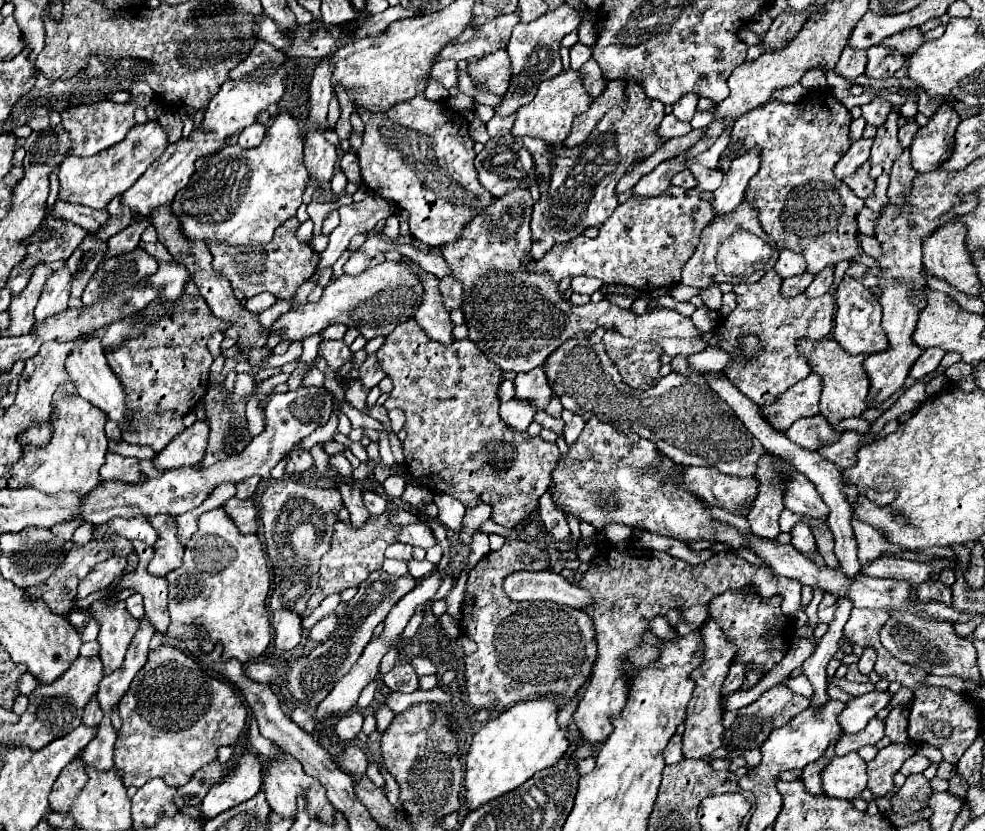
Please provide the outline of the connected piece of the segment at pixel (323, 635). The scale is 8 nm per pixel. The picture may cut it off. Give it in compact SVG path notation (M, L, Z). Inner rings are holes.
M331 612L329 616L325 616L323 620L319 620L319 622L311 628L309 638L315 640L315 642L323 642L323 640L327 640L327 638L335 632L335 628L337 628L337 624L339 624L337 620L339 620L339 616L337 616L335 612Z

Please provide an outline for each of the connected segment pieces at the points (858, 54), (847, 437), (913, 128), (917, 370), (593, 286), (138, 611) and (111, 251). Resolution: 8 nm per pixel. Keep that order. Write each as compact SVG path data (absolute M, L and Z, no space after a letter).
M845 46L841 56L839 56L839 62L835 66L837 74L841 74L843 78L857 78L865 72L865 64L867 64L867 54L865 50L857 50L857 48L851 48L851 46Z
M843 432L841 438L835 444L823 446L817 452L823 458L835 462L841 470L845 470L845 468L853 468L855 466L857 452L859 452L861 446L863 446L863 434L859 434L859 432Z
M913 120L913 122L907 122L905 126L899 128L899 142L901 142L903 148L909 148L909 146L911 146L913 136L915 136L917 130L919 130L919 124L917 124L915 120Z
M927 348L925 354L923 354L923 356L915 362L915 366L911 368L909 376L913 376L915 380L927 376L929 372L933 372L933 370L939 366L939 362L941 362L943 356L945 356L945 352L943 352L941 348Z
M575 276L571 282L571 290L579 292L579 294L593 294L595 290L599 290L603 286L601 280L597 278L587 278L587 276Z
M133 594L131 598L127 598L127 600L125 600L125 604L127 604L127 612L129 612L133 618L141 620L139 616L143 616L143 596Z
M143 218L141 222L133 222L133 224L129 224L125 230L121 230L119 234L111 236L109 242L107 242L109 248L107 248L107 254L105 254L103 260L111 258L111 256L115 256L115 254L125 254L125 252L135 250L137 244L139 244L139 240L141 240L143 230L145 230L149 224L151 224L149 218Z

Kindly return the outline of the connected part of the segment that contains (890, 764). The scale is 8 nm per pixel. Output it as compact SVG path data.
M909 742L901 744L889 744L887 748L879 750L875 760L867 764L867 774L869 774L869 790L873 792L875 800L883 798L885 794L893 792L893 776L899 772L901 764L917 752L918 745Z

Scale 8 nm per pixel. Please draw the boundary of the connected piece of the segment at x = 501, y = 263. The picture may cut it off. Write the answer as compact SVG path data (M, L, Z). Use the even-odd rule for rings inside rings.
M515 188L507 192L507 196L493 198L493 202L487 206L487 212L481 212L481 216L475 216L471 222L465 224L461 238L443 246L443 258L447 266L451 268L451 274L455 276L455 280L463 284L461 310L465 314L465 324L469 328L469 340L473 340L491 362L499 364L501 370L529 372L531 368L541 366L555 348L559 348L565 340L573 338L577 332L593 332L599 326L603 326L605 330L617 330L621 336L643 340L643 342L657 340L657 338L693 340L699 336L705 336L711 346L717 346L719 338L715 332L697 330L691 318L679 314L677 310L655 308L655 310L647 310L645 314L637 316L629 308L623 310L605 298L599 304L589 302L585 306L575 306L569 302L569 298L561 296L559 284L551 280L547 272L527 272L527 264L533 260L531 258L531 230L529 230L531 210L533 210L533 198L529 190Z

